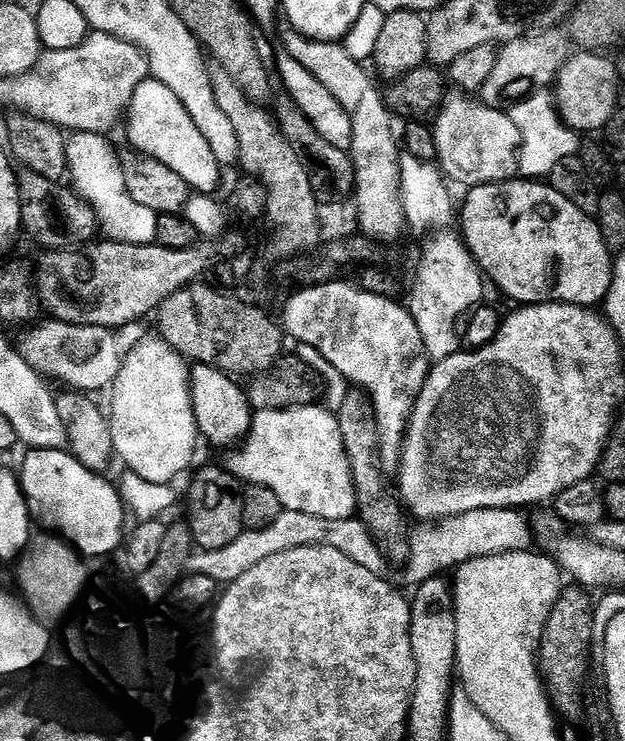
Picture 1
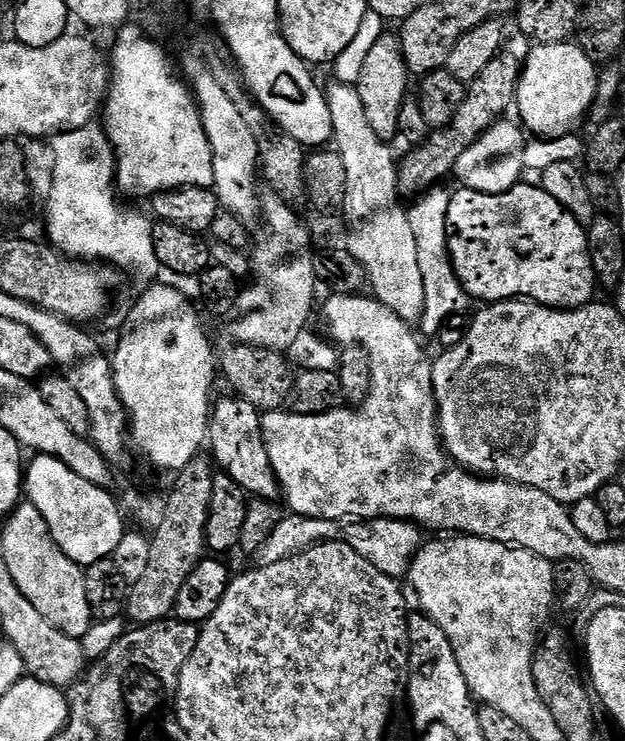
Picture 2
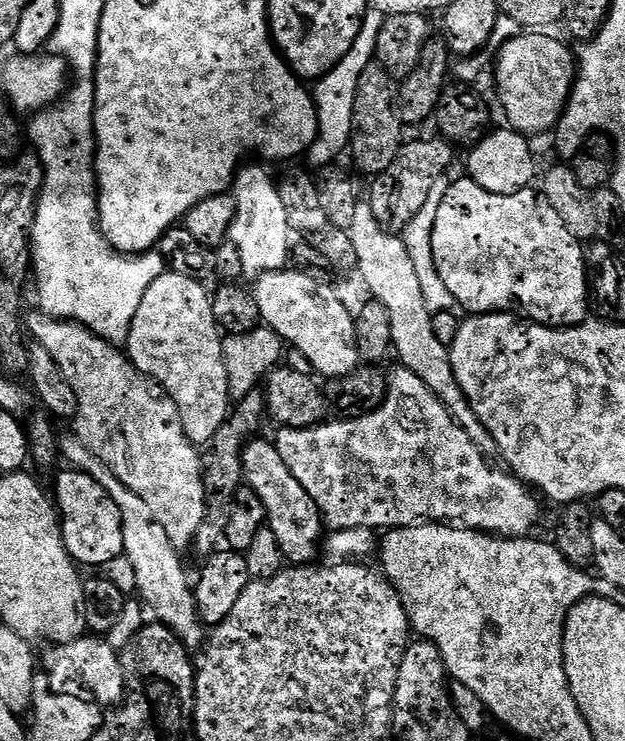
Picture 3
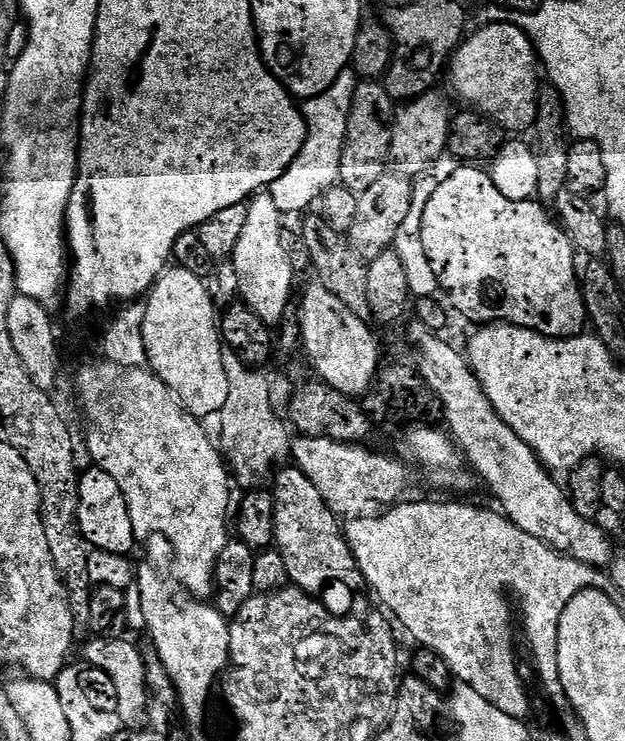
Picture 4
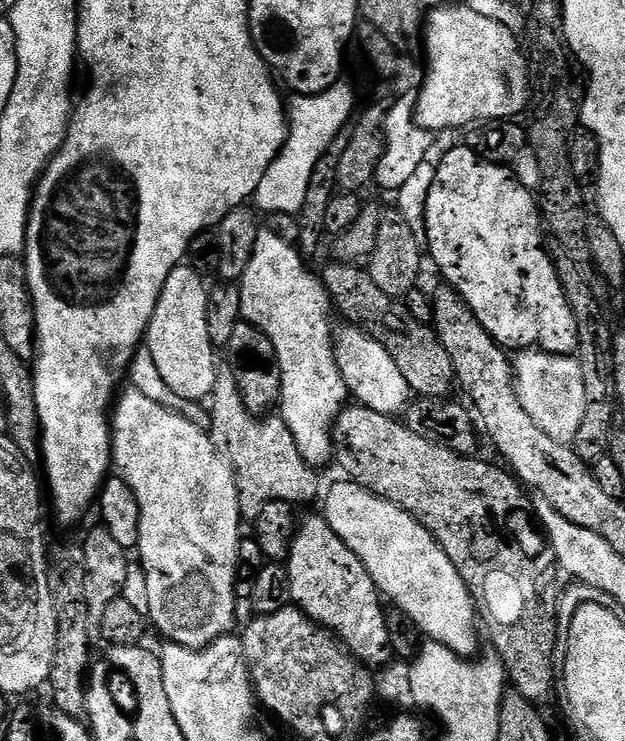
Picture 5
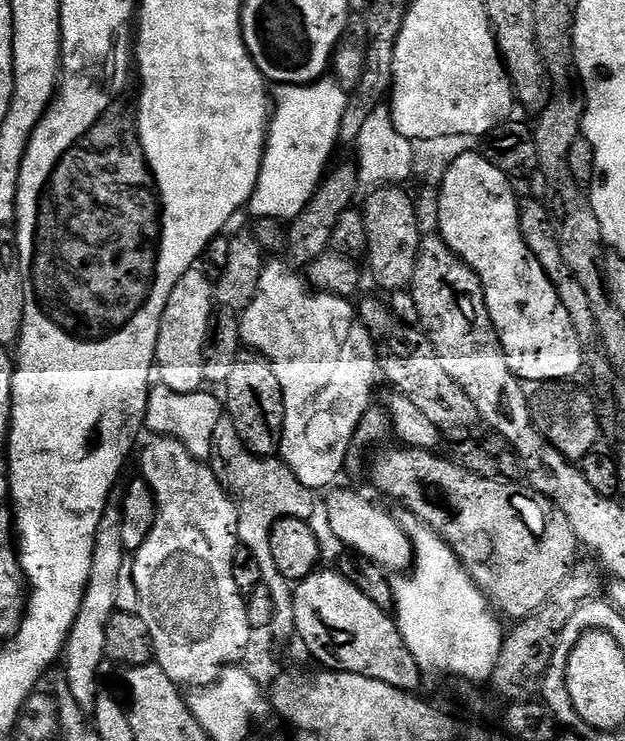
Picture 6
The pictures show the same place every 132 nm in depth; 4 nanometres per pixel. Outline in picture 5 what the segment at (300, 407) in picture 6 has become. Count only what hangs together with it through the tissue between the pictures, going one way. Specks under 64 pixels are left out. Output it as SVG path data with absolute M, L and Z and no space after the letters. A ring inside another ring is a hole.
M267 230L257 231L250 266L246 266L246 274L238 282L238 287L242 294L243 319L262 330L262 334L274 342L276 364L280 367L278 415L284 419L290 434L294 436L298 454L302 454L311 468L320 470L327 460L333 459L332 428L349 403L350 395L336 361L334 327L331 324L334 305L324 288L323 279L317 273L315 276L304 263L305 257L293 245L282 242L278 234Z

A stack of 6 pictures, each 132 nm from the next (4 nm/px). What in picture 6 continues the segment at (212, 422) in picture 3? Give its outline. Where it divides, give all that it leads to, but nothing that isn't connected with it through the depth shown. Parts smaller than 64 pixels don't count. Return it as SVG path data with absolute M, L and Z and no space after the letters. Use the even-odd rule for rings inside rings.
M193 266L174 286L164 307L158 330L156 363L158 380L163 387L175 392L198 392L205 387L204 343L206 330L214 311L214 284L199 267Z

